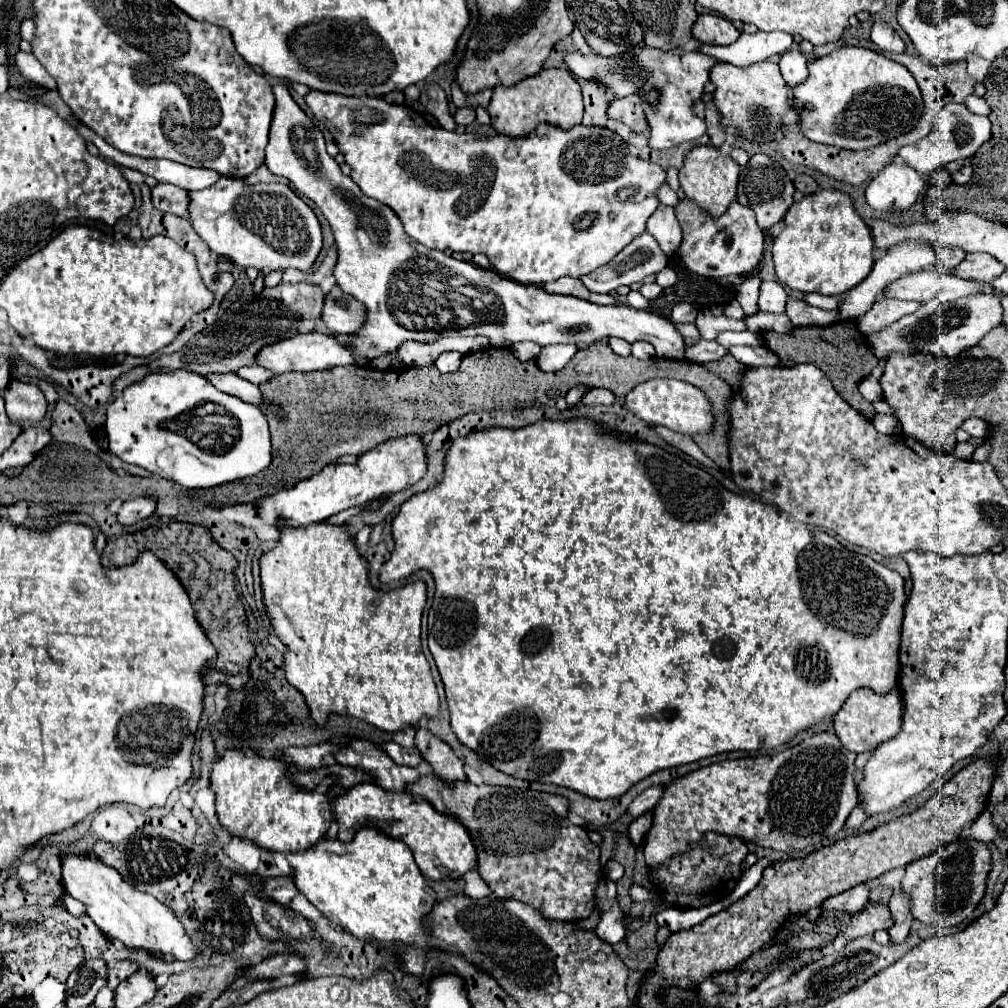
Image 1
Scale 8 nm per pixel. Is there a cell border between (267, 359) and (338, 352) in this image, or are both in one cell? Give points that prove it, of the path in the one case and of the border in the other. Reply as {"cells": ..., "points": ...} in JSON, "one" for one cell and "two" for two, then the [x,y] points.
{"cells":"one","points":[[303,352]]}

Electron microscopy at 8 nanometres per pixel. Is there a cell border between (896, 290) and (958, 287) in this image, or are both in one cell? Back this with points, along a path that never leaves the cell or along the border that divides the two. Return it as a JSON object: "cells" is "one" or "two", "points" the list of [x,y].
{"cells":"one","points":[[903,283]]}

